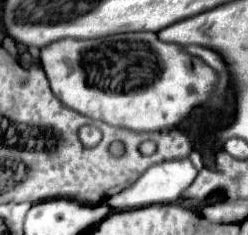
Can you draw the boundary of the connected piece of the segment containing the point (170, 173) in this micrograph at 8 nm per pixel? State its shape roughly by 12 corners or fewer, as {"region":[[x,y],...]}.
{"region":[[189,159],[147,169],[113,209],[175,203],[197,177]]}

